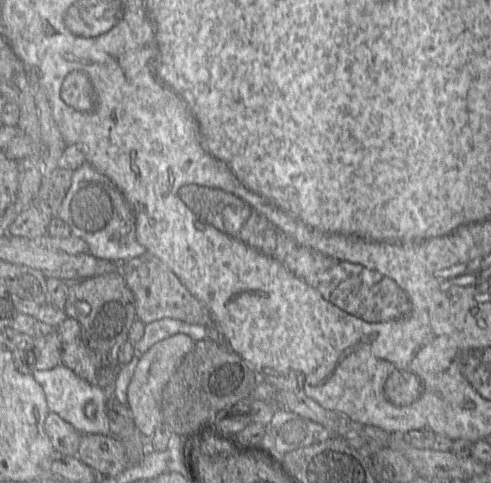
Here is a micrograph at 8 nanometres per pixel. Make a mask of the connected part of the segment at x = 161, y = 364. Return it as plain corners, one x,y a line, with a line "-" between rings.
179,333
154,344
142,355
128,386
127,406
131,411
136,427
146,437
151,438
157,426
163,422
163,390
183,358
192,350
194,344
195,342
189,335

